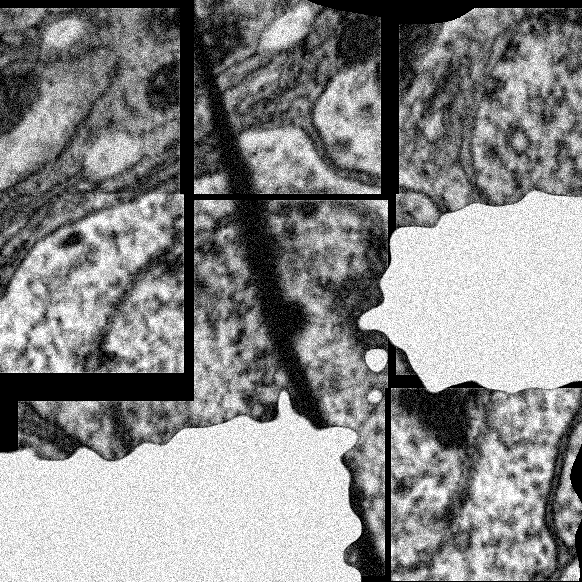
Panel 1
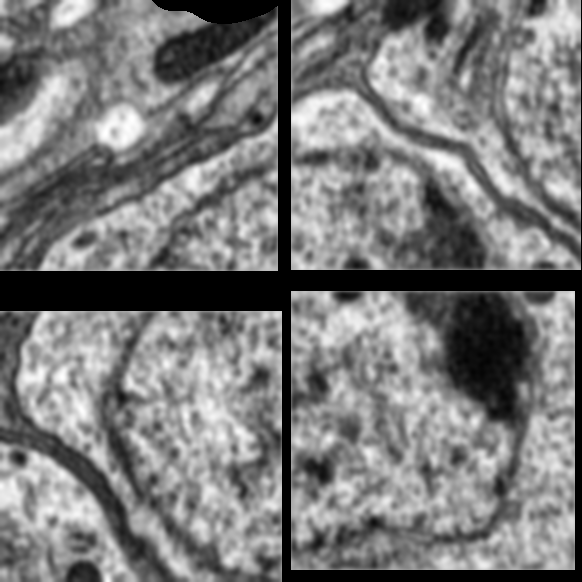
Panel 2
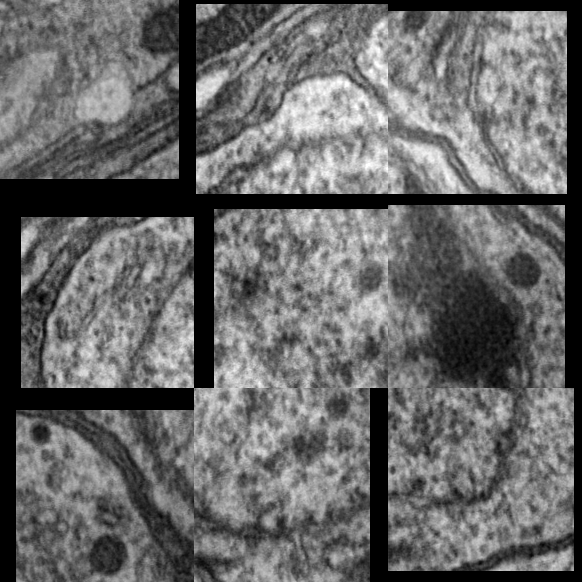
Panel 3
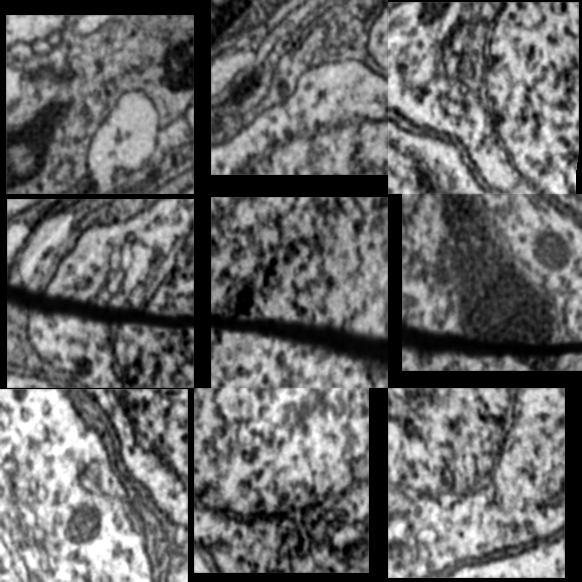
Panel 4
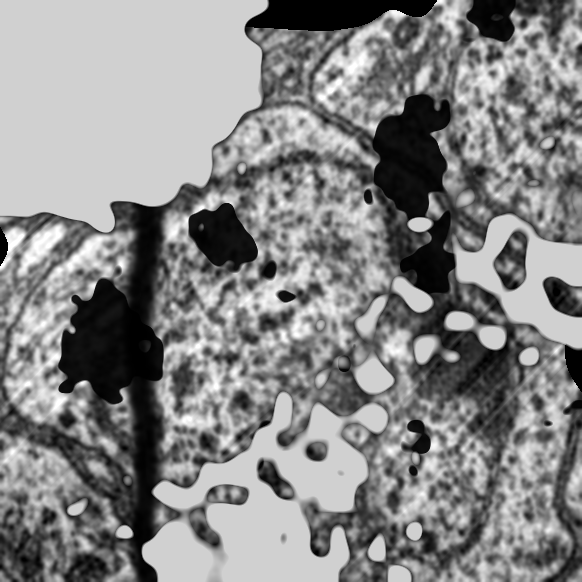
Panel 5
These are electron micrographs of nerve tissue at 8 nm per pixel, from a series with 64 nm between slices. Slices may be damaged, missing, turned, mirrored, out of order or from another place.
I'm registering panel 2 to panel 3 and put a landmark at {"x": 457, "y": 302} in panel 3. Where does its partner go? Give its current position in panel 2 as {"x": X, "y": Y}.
{"x": 472, "y": 317}

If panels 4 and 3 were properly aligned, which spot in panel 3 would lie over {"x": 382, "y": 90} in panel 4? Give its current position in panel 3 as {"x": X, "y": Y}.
{"x": 368, "y": 101}

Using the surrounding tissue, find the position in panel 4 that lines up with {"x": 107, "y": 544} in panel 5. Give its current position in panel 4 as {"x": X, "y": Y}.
{"x": 98, "y": 497}

